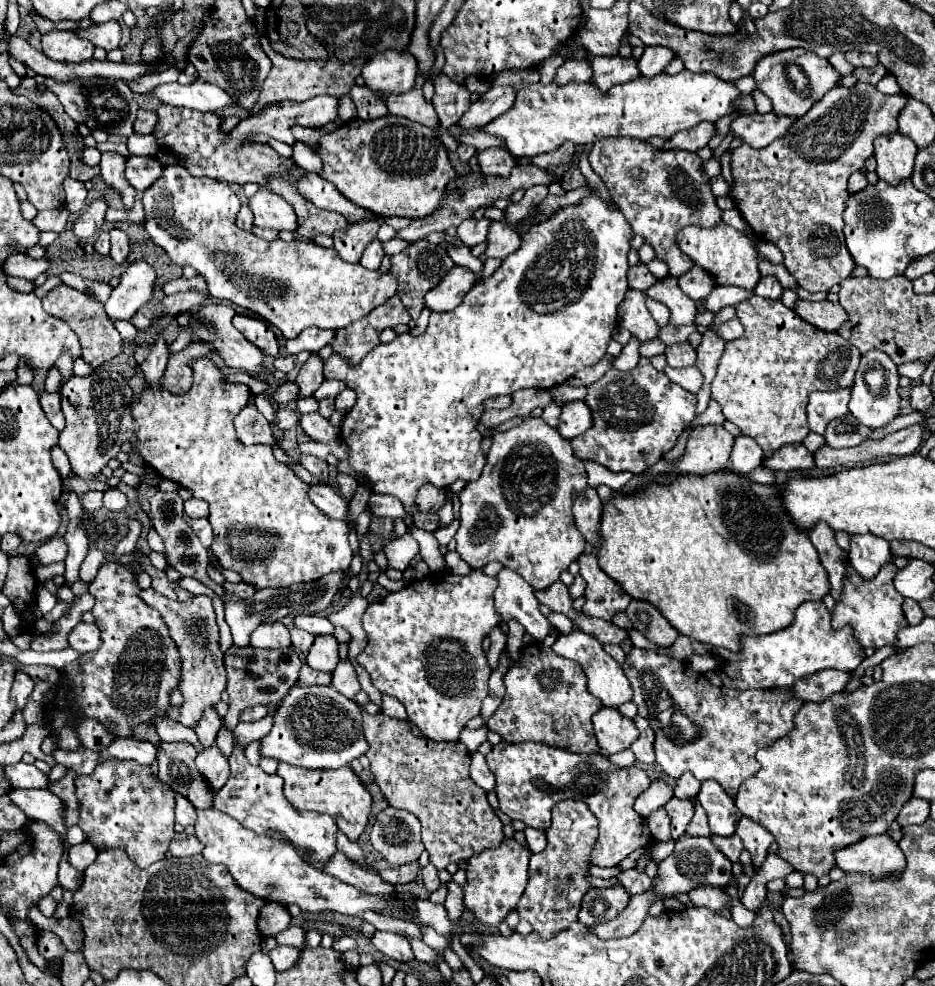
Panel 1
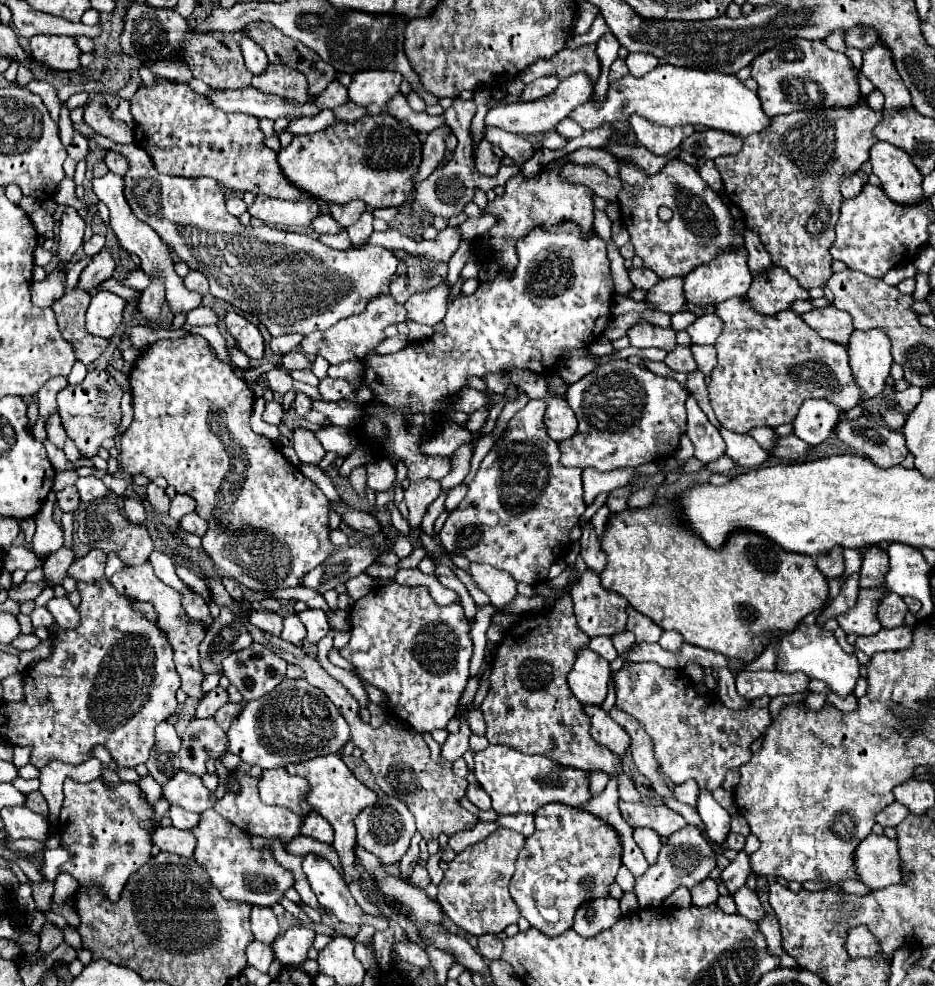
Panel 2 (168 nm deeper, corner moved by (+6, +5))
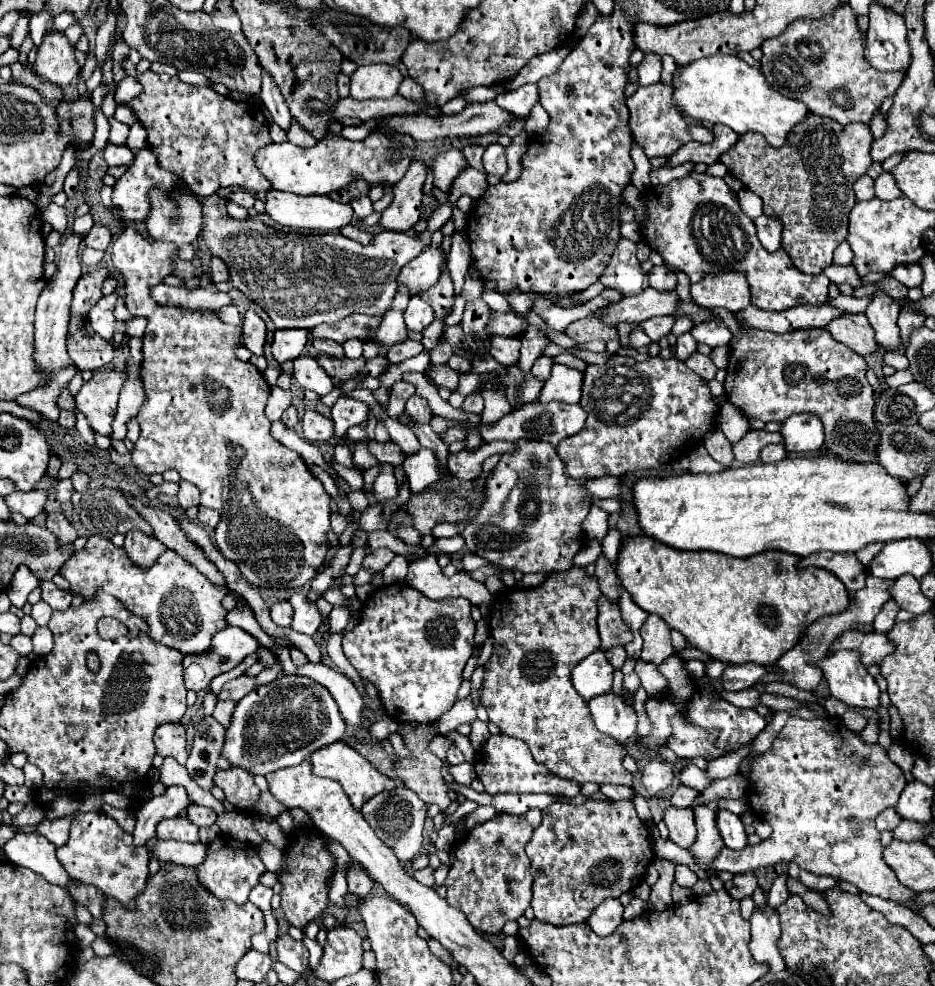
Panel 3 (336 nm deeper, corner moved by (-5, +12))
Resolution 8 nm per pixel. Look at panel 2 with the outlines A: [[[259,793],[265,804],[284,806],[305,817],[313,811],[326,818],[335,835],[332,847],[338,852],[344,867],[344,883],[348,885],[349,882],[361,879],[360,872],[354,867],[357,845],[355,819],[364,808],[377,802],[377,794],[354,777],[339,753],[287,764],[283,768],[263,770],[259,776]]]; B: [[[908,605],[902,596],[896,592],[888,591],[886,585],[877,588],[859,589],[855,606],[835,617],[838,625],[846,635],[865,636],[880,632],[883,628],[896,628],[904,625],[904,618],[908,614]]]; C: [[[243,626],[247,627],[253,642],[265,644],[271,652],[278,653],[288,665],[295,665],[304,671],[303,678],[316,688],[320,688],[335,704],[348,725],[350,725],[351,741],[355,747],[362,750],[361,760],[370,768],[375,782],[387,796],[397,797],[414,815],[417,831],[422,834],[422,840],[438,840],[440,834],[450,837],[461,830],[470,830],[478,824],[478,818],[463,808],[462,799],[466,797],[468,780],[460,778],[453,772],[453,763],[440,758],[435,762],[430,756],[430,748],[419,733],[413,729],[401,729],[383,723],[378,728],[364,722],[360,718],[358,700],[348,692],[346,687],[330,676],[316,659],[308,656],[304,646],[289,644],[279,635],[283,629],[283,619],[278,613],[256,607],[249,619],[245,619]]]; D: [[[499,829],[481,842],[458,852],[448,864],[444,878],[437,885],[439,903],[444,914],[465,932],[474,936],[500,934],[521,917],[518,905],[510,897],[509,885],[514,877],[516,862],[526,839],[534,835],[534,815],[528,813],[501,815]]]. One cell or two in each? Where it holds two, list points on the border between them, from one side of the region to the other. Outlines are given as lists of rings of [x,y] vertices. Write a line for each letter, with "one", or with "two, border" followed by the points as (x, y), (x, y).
A: two, border (285, 767), (289, 773), (299, 775), (306, 781), (308, 790), (304, 798), (312, 810)
B: two, border (888, 591), (877, 607), (877, 618), (883, 627)
C: two, border (249, 619), (249, 623), (252, 626), (267, 634), (279, 635)
D: two, border (499, 827), (514, 829), (527, 838)

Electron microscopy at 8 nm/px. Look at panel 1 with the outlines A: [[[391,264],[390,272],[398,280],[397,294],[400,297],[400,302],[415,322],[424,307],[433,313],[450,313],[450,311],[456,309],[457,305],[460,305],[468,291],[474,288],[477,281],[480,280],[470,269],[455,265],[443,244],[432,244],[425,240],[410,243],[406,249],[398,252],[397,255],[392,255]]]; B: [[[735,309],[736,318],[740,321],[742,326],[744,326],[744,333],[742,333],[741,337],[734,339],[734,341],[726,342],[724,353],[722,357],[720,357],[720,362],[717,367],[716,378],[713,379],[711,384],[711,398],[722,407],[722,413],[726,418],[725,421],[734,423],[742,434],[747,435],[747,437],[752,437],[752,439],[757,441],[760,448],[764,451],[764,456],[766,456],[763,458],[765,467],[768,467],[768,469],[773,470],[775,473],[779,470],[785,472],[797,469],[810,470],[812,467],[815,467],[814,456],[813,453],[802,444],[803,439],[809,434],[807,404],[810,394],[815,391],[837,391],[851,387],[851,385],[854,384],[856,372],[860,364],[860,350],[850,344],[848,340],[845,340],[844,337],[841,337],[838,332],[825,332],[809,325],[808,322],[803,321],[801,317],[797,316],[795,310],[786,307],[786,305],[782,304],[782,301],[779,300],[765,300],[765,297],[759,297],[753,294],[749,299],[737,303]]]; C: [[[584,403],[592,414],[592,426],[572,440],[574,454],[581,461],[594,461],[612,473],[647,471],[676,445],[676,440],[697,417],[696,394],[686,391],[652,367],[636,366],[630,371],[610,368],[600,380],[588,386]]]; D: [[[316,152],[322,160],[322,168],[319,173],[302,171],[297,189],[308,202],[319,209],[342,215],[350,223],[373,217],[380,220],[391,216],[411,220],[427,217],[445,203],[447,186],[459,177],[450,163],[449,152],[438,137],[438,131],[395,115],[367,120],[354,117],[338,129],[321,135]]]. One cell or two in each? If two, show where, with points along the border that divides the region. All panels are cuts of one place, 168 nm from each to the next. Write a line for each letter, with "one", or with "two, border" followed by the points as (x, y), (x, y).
A: two, border (455, 265), (424, 295), (423, 304), (425, 306)
B: two, border (801, 444), (786, 443), (766, 457)
C: one
D: two, border (316, 175), (322, 176), (343, 196), (357, 206), (365, 208), (374, 216)

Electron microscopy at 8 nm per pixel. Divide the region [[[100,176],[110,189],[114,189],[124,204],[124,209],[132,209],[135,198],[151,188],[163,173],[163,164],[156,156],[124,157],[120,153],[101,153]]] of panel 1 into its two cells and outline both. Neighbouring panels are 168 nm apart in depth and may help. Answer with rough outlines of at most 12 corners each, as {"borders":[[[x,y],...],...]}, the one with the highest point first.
{"borders":[[[101,153],[100,176],[132,209],[137,189],[125,177],[127,159],[120,153]],[[131,155],[125,177],[138,194],[163,173],[156,156]]]}

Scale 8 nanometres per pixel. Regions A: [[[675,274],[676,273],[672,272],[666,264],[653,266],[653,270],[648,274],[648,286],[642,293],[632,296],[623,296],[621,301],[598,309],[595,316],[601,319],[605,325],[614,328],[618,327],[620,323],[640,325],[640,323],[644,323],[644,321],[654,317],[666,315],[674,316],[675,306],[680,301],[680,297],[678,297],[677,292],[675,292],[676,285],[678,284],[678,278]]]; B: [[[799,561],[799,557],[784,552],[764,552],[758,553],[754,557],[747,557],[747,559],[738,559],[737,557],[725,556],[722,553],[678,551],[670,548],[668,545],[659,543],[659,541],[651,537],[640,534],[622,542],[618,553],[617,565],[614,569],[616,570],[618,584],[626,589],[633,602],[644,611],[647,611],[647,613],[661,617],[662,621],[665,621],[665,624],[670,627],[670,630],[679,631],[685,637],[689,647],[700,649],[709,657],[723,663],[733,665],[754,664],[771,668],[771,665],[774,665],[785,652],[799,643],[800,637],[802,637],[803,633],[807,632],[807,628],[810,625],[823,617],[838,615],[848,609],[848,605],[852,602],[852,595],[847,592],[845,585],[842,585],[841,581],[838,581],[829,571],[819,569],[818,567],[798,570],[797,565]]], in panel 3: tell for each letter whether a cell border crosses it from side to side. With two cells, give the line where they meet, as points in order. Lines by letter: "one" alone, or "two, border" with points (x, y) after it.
A: two, border (648, 286), (658, 291), (674, 291)
B: one

